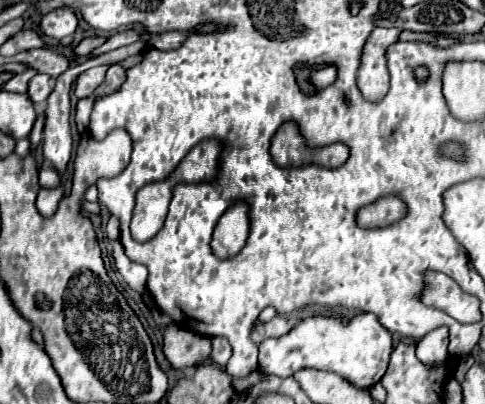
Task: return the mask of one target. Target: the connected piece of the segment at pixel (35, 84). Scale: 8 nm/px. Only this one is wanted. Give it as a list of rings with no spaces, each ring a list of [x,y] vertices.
[[[36,74],[30,80],[30,88],[28,94],[32,98],[32,102],[44,102],[50,96],[50,90],[54,90],[54,80],[50,80],[48,74]]]

